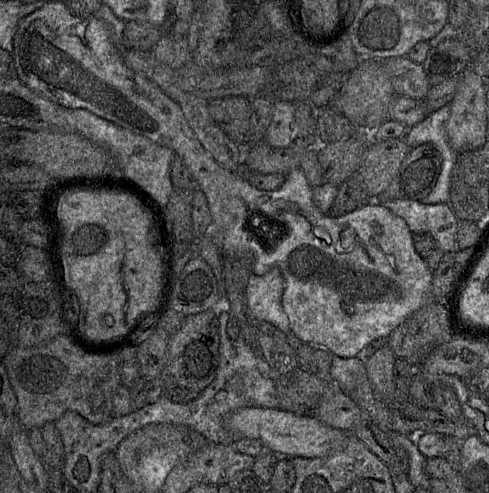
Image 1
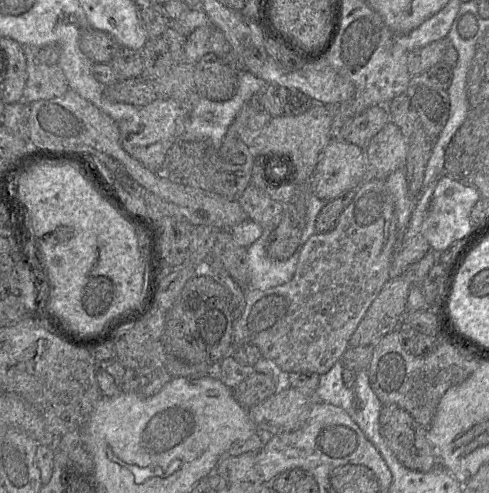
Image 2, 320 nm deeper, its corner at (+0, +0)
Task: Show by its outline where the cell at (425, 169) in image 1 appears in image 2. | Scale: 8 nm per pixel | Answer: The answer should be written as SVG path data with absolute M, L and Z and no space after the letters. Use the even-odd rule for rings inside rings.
M365 179L355 189L355 196L339 216L336 227L326 233L313 234L302 246L295 274L289 282L267 290L245 288L245 309L241 317L236 319L233 324L233 346L242 344L255 345L260 350L262 357L273 361L282 374L289 374L291 372L312 372L322 375L327 373L333 365L341 359L349 347L349 340L352 334L385 283L390 279L390 267L398 247L399 232L396 212L393 199L385 185L385 179Z

